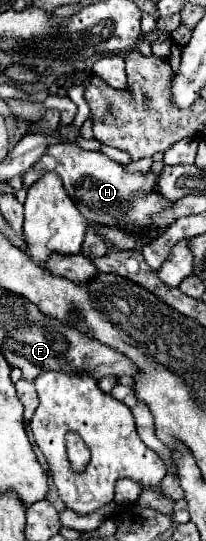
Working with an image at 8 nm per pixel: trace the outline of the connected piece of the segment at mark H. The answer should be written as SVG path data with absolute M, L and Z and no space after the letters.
M52 144L34 168L58 172L68 196L90 224L106 222L106 226L154 226L150 218L174 204L166 202L166 198L158 198L158 194L150 194L150 186L158 182L158 174L126 172L122 164L114 162L106 154L88 152L80 146Z

